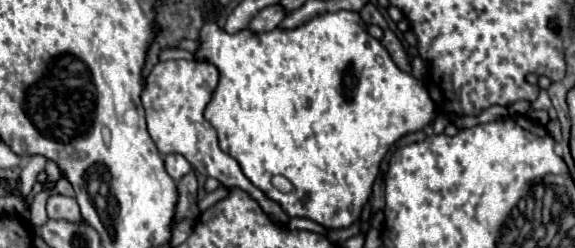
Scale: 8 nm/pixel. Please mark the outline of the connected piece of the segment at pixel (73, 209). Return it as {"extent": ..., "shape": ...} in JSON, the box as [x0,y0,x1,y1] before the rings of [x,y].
{"extent":[46,196,82,224],"shape":[[[50,196],[46,210],[48,210],[48,218],[52,218],[52,220],[70,220],[72,224],[82,222],[82,214],[80,214],[78,202],[74,198]]]}

